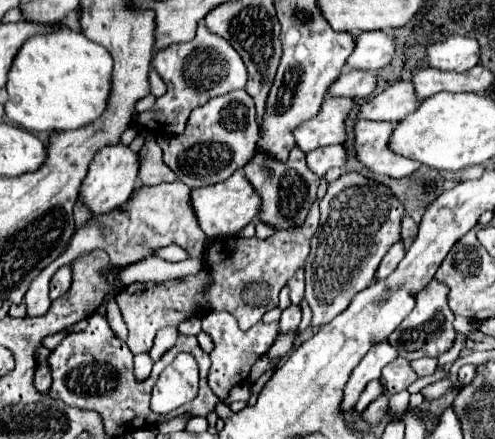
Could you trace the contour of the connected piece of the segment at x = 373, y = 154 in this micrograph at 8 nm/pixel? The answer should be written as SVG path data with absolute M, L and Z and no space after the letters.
M358 120L354 124L354 150L360 164L374 174L390 178L410 176L420 168L418 162L402 158L388 148L388 138L394 132L396 122L368 122Z

